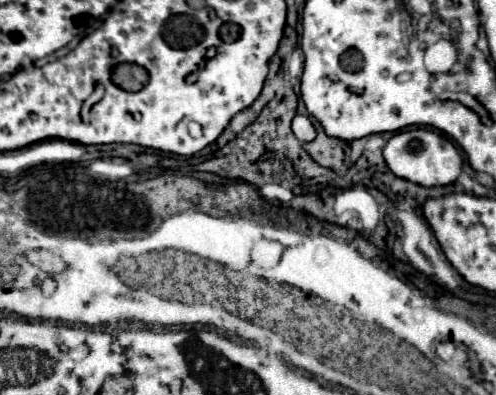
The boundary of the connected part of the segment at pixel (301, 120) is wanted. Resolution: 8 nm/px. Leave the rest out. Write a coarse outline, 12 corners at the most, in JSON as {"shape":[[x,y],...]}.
{"shape":[[295,116],[291,130],[301,142],[315,138],[307,116]]}

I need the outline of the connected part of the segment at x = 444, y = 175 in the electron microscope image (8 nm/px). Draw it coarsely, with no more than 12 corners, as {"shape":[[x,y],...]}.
{"shape":[[405,130],[383,158],[399,178],[447,186],[461,156],[443,132]]}

